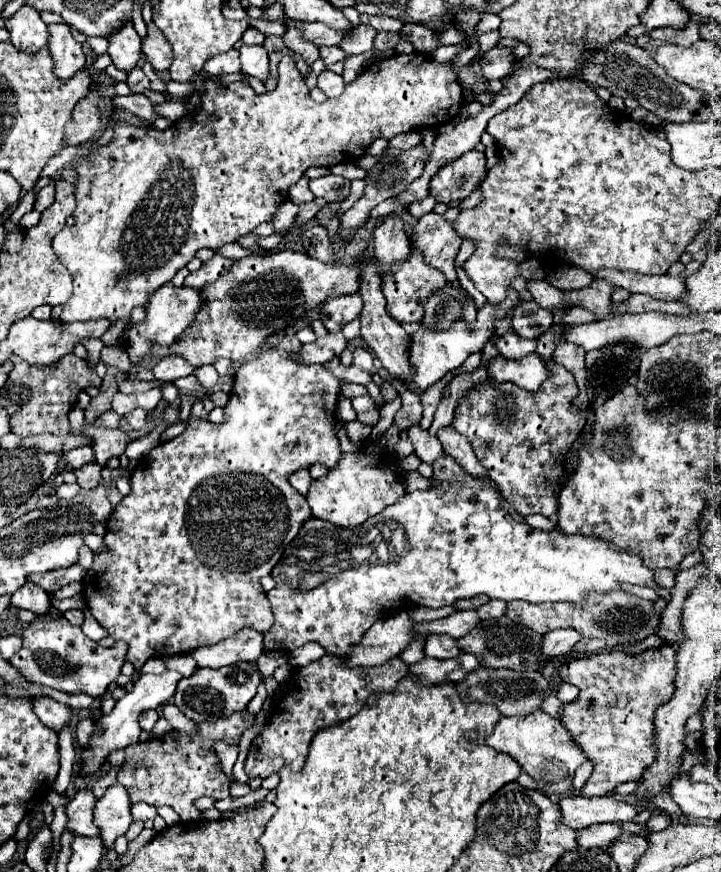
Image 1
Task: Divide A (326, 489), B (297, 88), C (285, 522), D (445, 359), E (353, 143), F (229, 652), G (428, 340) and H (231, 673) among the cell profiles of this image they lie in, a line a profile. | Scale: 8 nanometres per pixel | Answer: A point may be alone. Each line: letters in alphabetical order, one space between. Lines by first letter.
A
B E
C
D G
F
H

